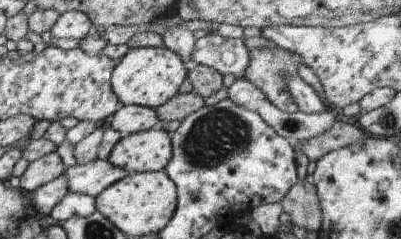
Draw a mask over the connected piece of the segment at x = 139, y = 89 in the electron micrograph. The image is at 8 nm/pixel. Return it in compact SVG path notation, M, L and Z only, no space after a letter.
M162 47L132 48L112 71L110 85L118 101L124 105L139 105L156 109L174 97L187 78L188 70L178 53Z

